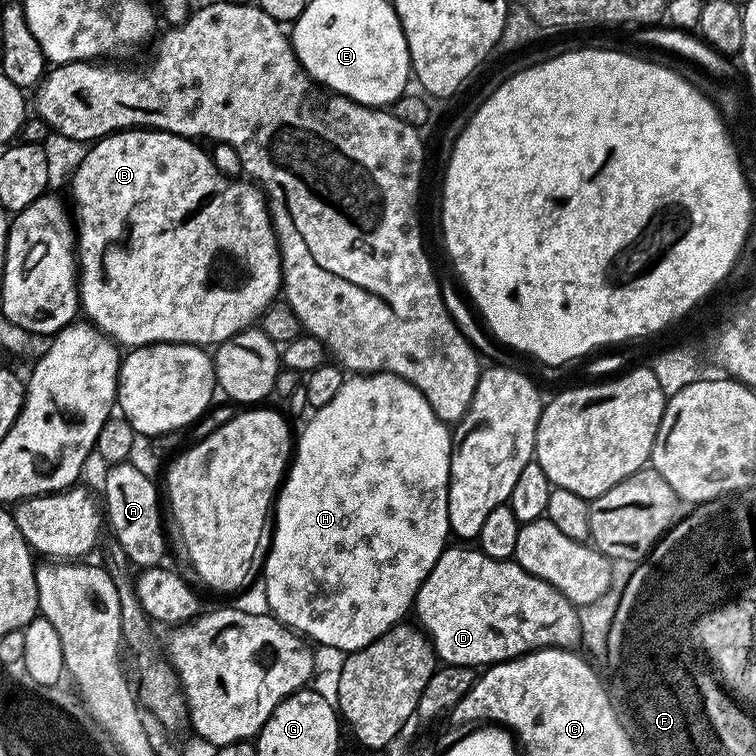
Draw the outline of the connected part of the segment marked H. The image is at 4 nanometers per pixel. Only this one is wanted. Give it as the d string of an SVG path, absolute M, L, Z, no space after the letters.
M389 372L349 375L342 390L338 390L338 395L331 402L326 402L326 406L315 409L307 420L308 425L298 432L298 439L294 444L294 459L274 501L274 527L270 532L272 549L264 560L264 596L268 599L267 611L285 628L291 628L309 641L317 640L328 648L337 648L340 654L347 654L357 652L374 642L394 625L401 623L407 617L404 616L407 612L409 615L413 611L422 582L428 577L430 570L434 570L434 562L438 562L449 543L448 483L454 436L449 425L440 420L438 414L434 414L422 390L406 382L406 378L398 378Z

